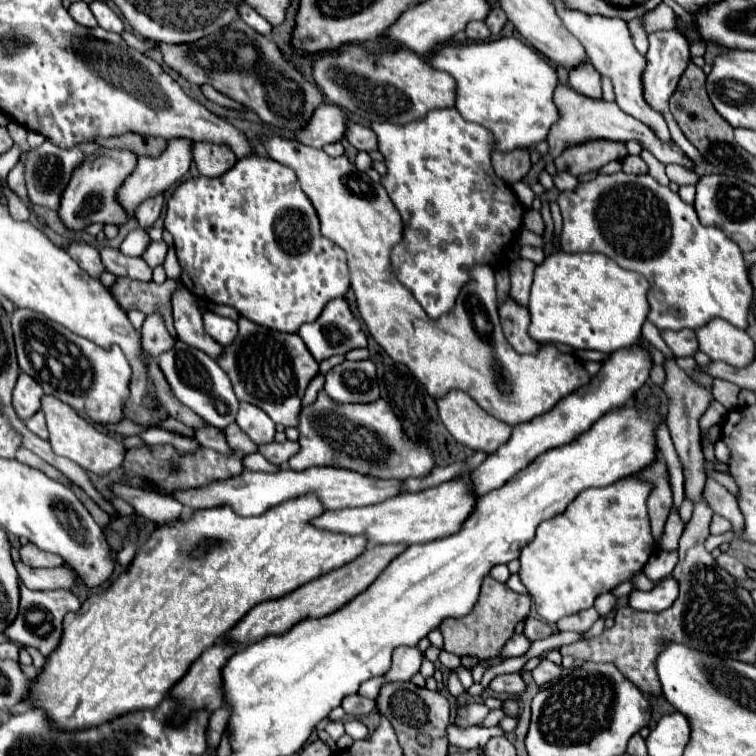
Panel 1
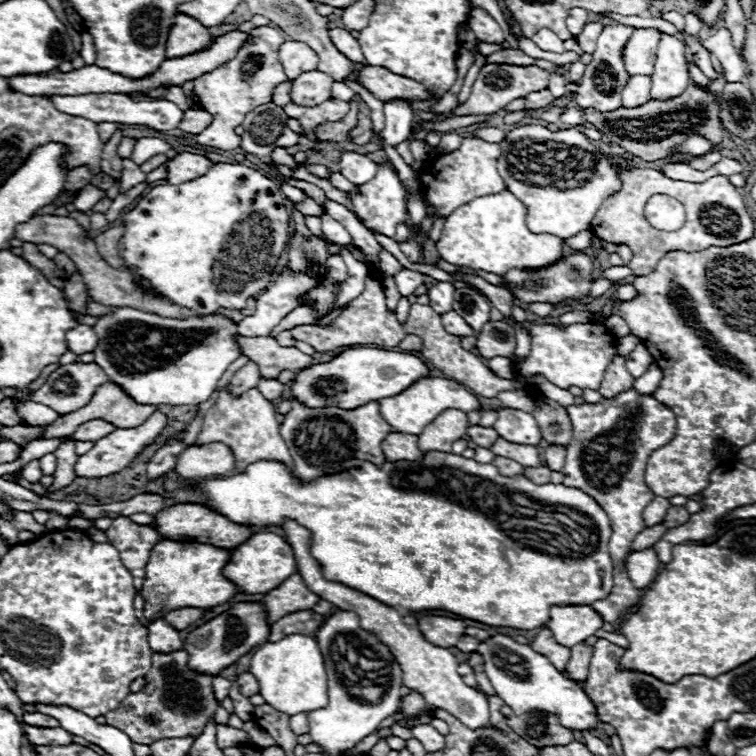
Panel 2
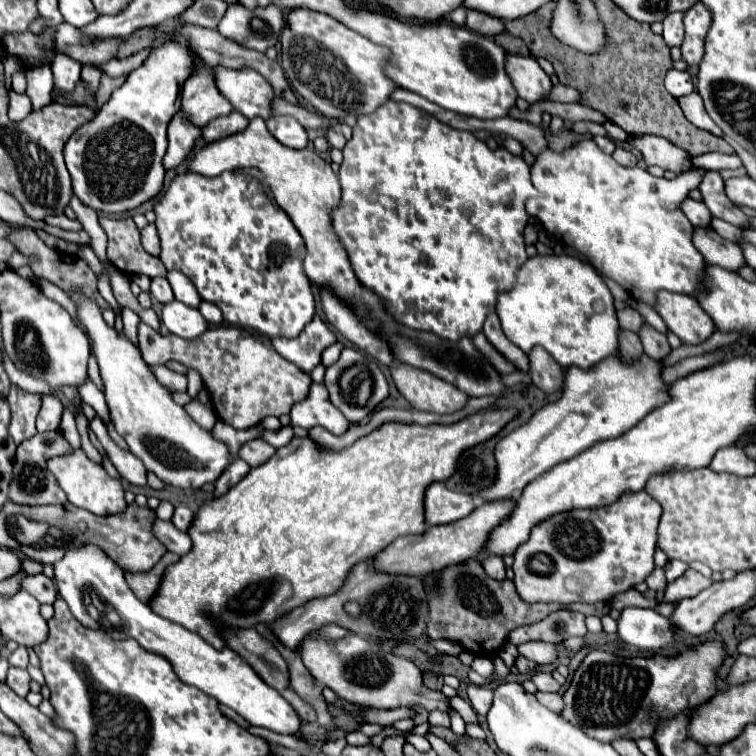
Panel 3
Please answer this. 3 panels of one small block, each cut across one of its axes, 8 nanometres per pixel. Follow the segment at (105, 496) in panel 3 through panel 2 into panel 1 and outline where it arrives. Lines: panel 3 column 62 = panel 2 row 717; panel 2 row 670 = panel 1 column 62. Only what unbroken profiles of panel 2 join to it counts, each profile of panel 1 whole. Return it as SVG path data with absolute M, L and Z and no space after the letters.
M44 396L42 410L46 414L46 422L48 422L48 430L50 430L52 452L56 456L68 458L68 460L76 462L78 466L82 466L84 470L98 474L98 476L106 476L108 472L122 466L126 448L122 446L122 442L118 438L114 438L114 436L102 432L100 428L96 428L94 424L86 422L82 416L76 414L76 410L72 410L68 404L60 402L54 396Z

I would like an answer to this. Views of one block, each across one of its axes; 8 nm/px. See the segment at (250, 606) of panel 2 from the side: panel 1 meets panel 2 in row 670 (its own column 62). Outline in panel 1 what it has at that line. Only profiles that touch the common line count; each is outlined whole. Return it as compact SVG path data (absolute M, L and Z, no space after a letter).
M100 148L100 152L88 156L88 160L84 160L80 168L76 168L70 184L62 194L58 214L66 228L82 232L86 226L94 222L124 226L130 220L130 216L124 216L124 208L116 204L116 192L120 190L120 184L128 178L128 172L136 168L136 160L136 154L128 148Z

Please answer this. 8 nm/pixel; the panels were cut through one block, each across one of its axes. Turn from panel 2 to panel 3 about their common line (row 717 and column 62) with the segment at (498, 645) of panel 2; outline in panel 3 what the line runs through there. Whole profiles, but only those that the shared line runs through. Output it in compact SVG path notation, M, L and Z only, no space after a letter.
M90 544L68 548L64 558L54 564L54 582L80 624L102 630L114 640L134 638L142 648L168 658L180 680L236 710L252 726L262 726L280 734L294 734L298 730L300 718L296 716L296 710L274 688L264 684L246 660L240 660L240 656L228 646L216 650L200 634L152 612L148 604L134 596L122 570L116 568L100 548L92 548Z

